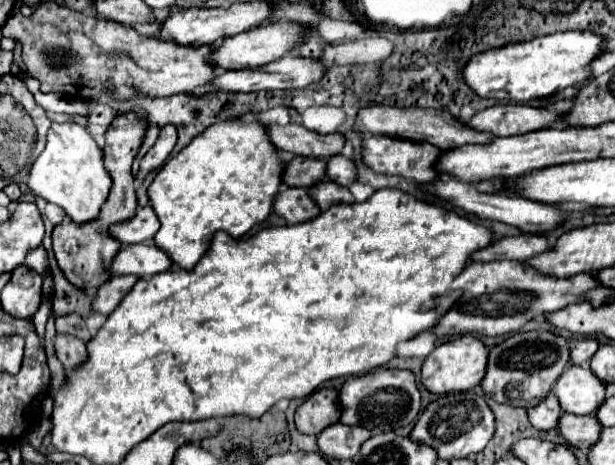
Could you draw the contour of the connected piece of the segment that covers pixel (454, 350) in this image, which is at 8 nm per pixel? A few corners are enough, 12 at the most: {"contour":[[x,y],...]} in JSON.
{"contour":[[472,334],[440,344],[422,366],[434,394],[470,390],[488,348]]}

